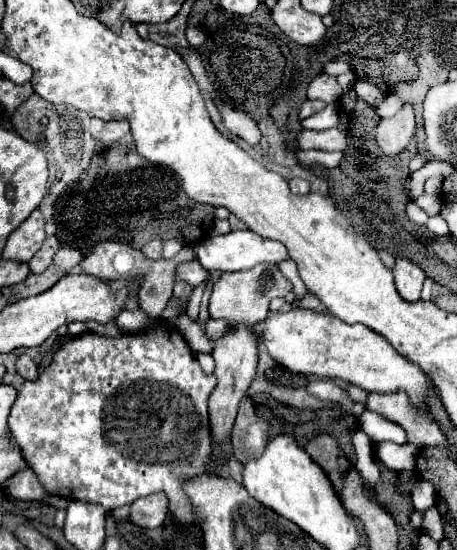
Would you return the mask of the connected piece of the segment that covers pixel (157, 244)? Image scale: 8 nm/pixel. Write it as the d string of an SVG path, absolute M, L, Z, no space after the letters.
M152 237L140 251L152 261L160 261L162 259L162 249L164 249L164 239L162 237Z

